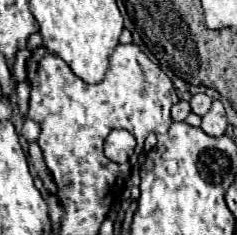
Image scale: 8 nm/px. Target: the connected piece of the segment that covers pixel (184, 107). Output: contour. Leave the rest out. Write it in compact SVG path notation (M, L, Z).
M179 101L171 107L171 117L173 121L185 121L185 117L191 113L191 107L187 101Z

